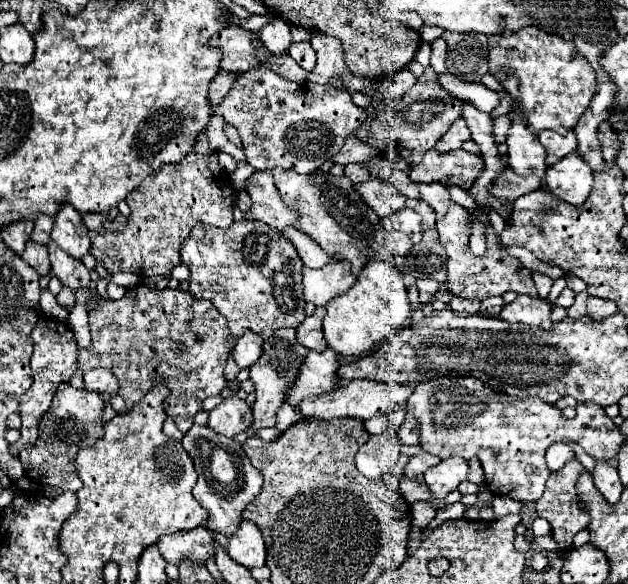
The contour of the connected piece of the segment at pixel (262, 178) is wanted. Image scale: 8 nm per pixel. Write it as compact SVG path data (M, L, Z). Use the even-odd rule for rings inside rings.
M269 170L253 172L247 180L245 190L253 202L253 206L245 212L247 220L261 220L275 230L295 226L297 214L293 214L293 210L289 210L281 202L281 196L273 184L273 176Z

